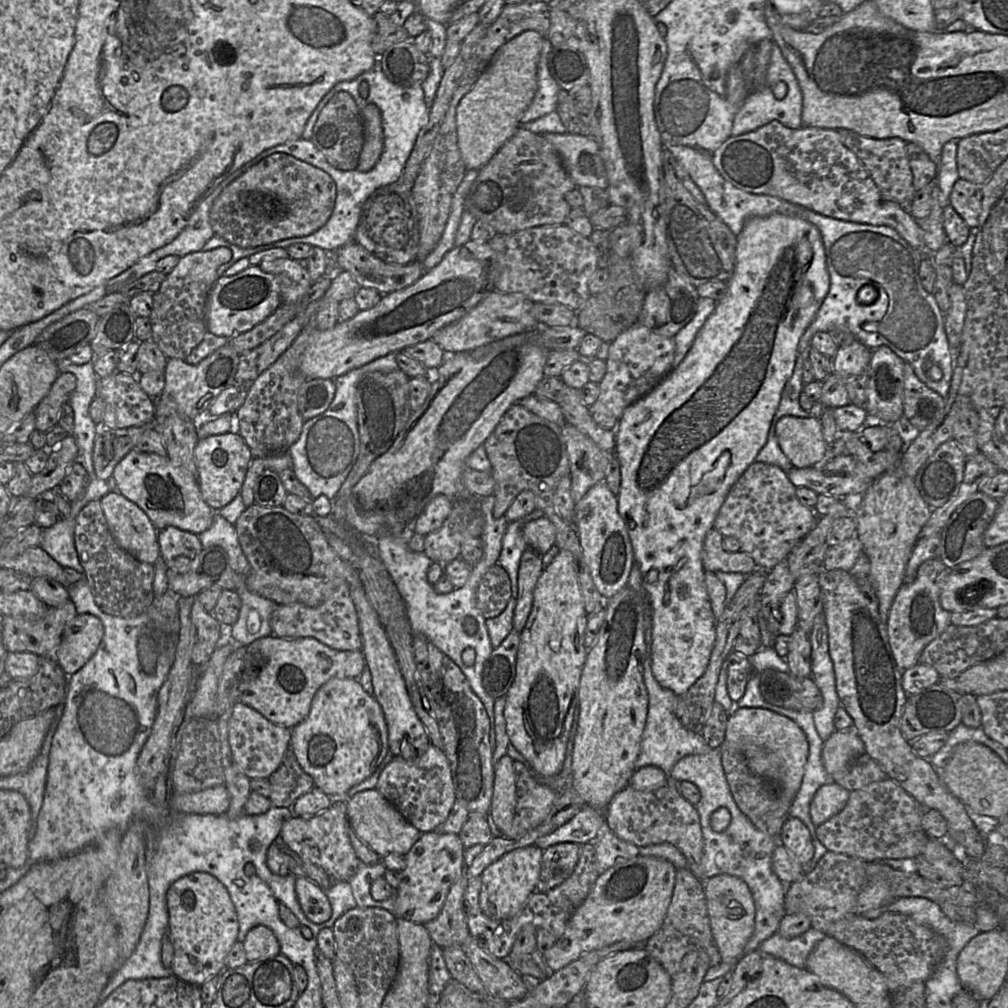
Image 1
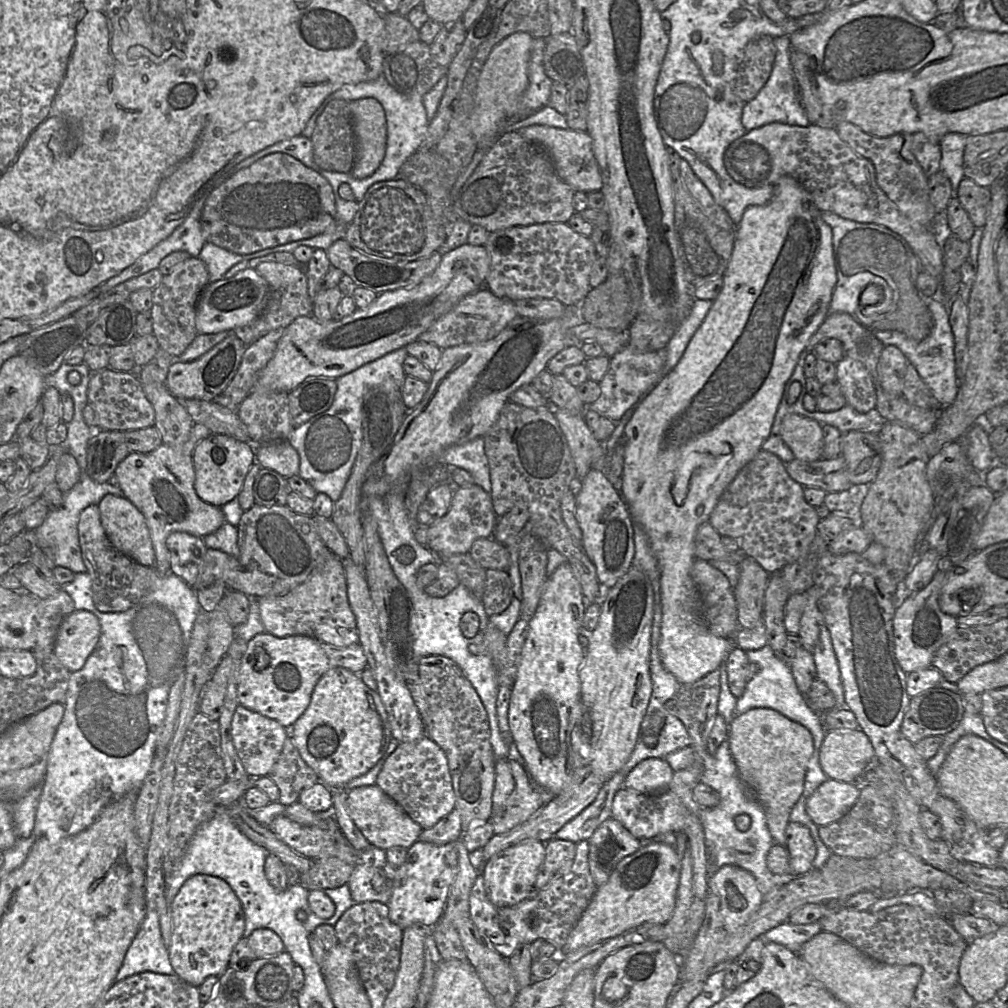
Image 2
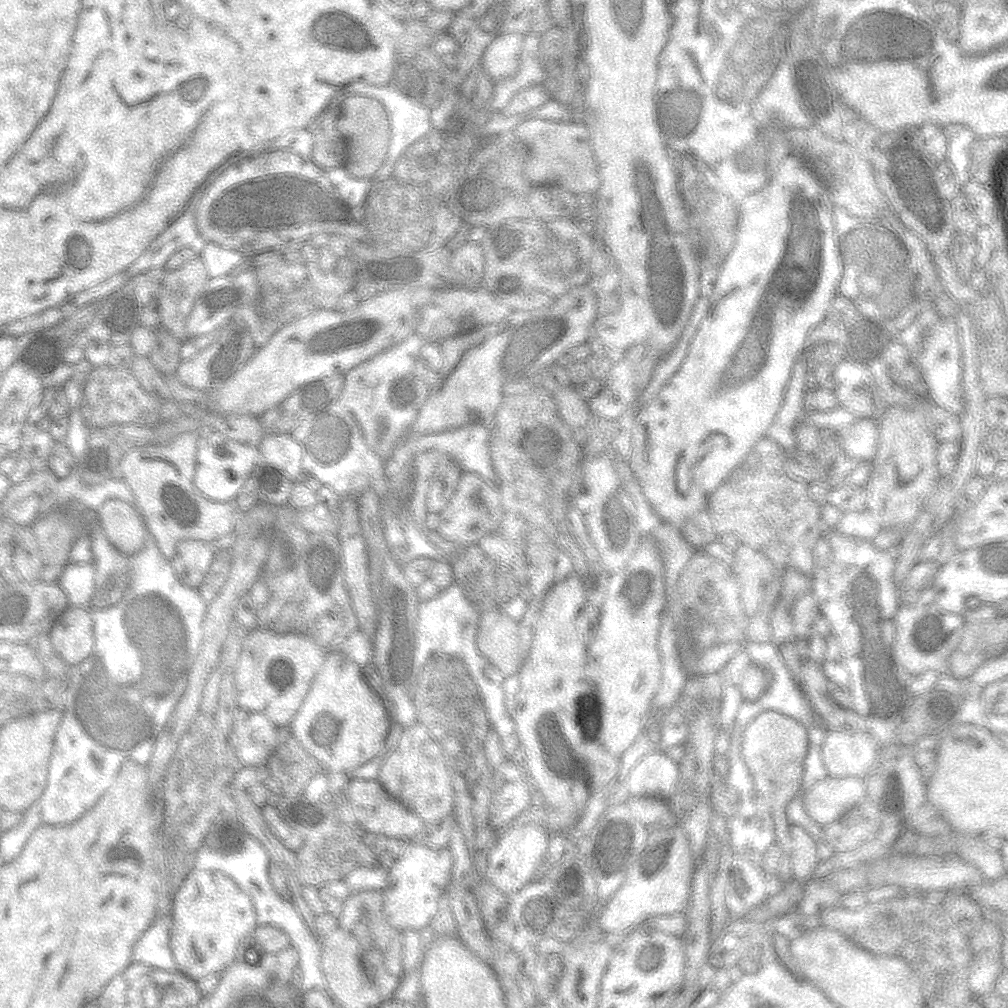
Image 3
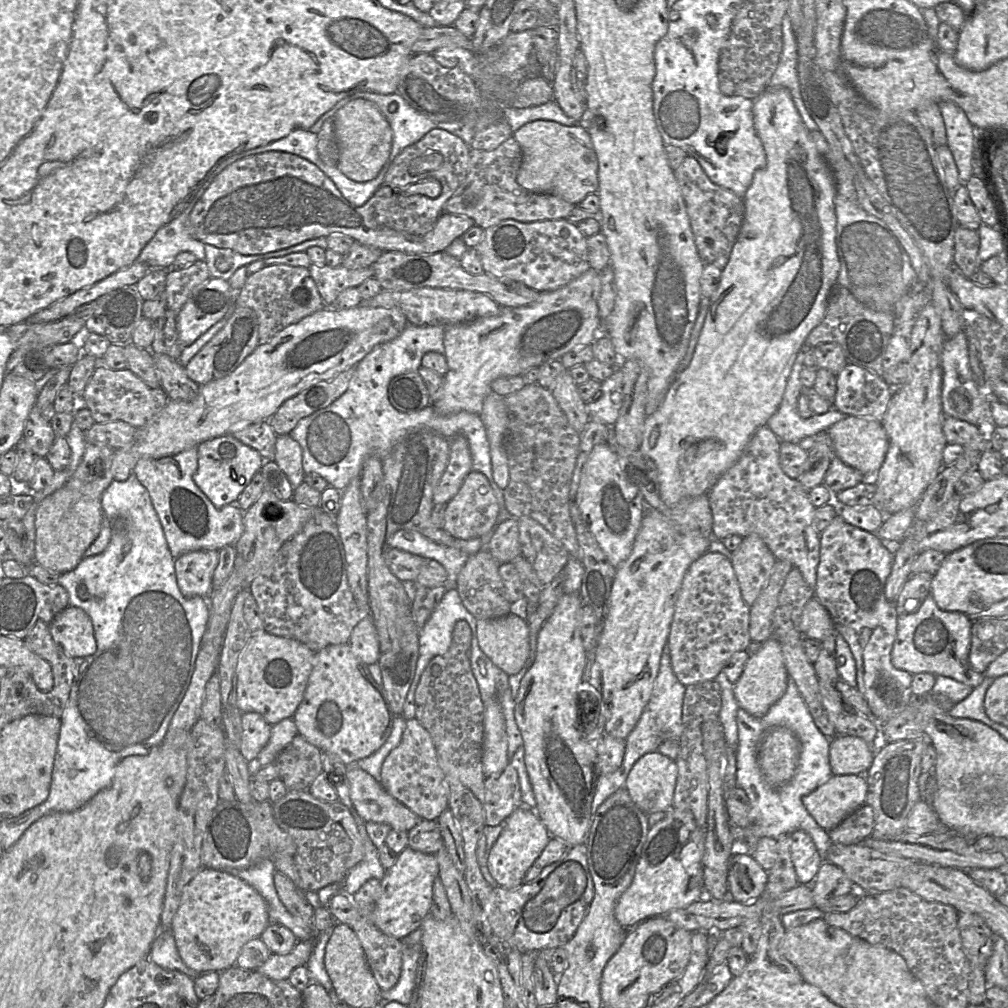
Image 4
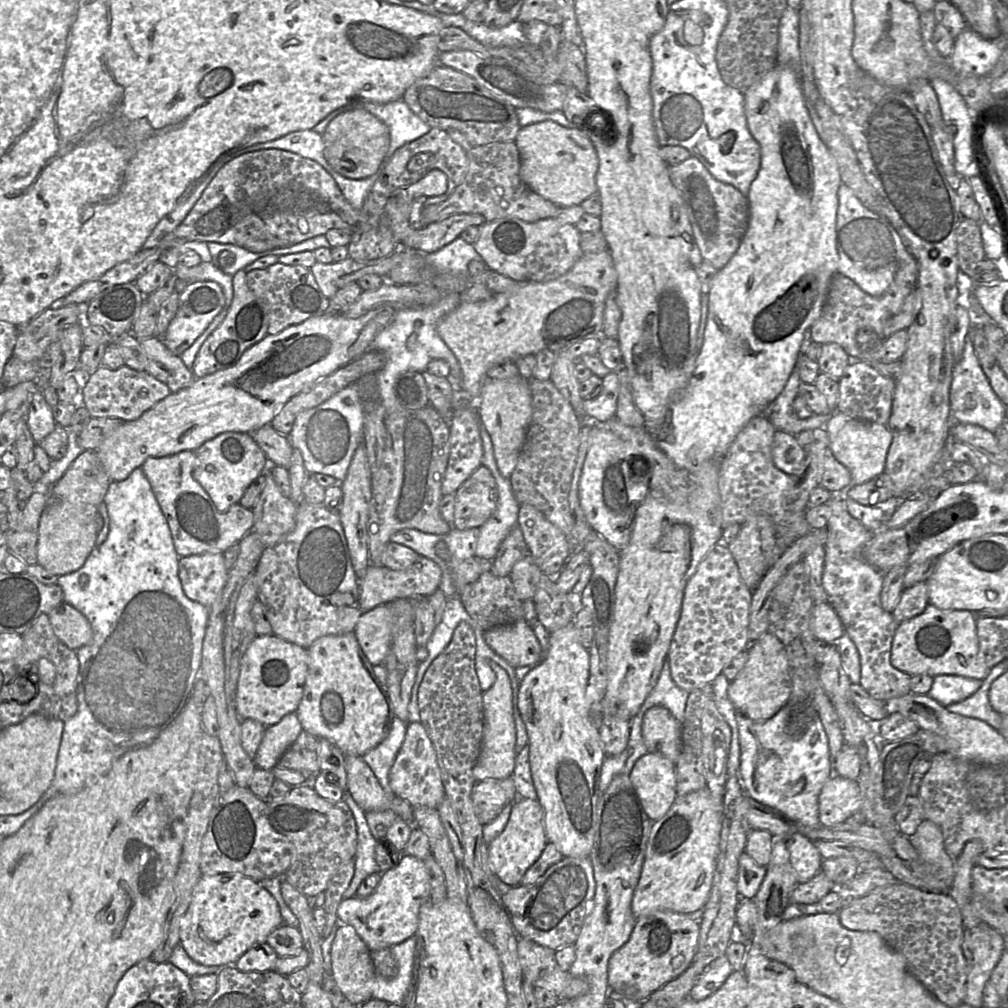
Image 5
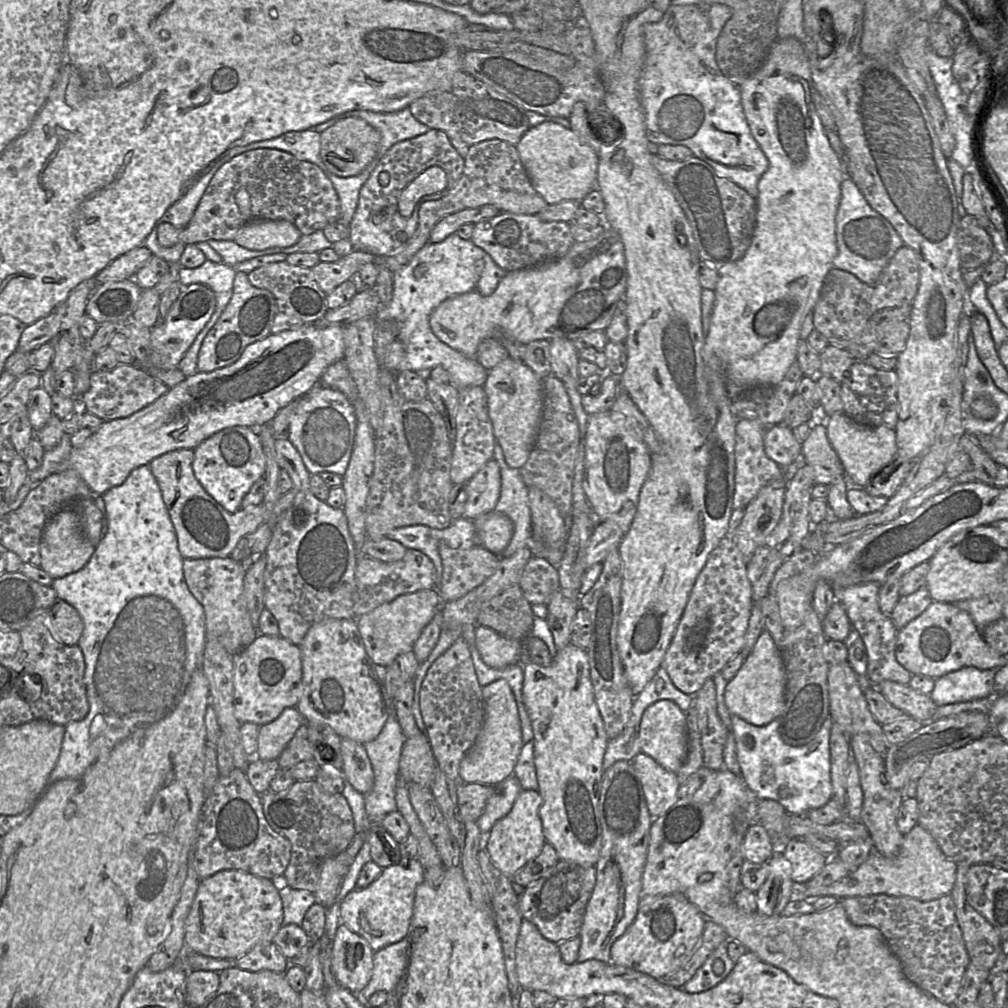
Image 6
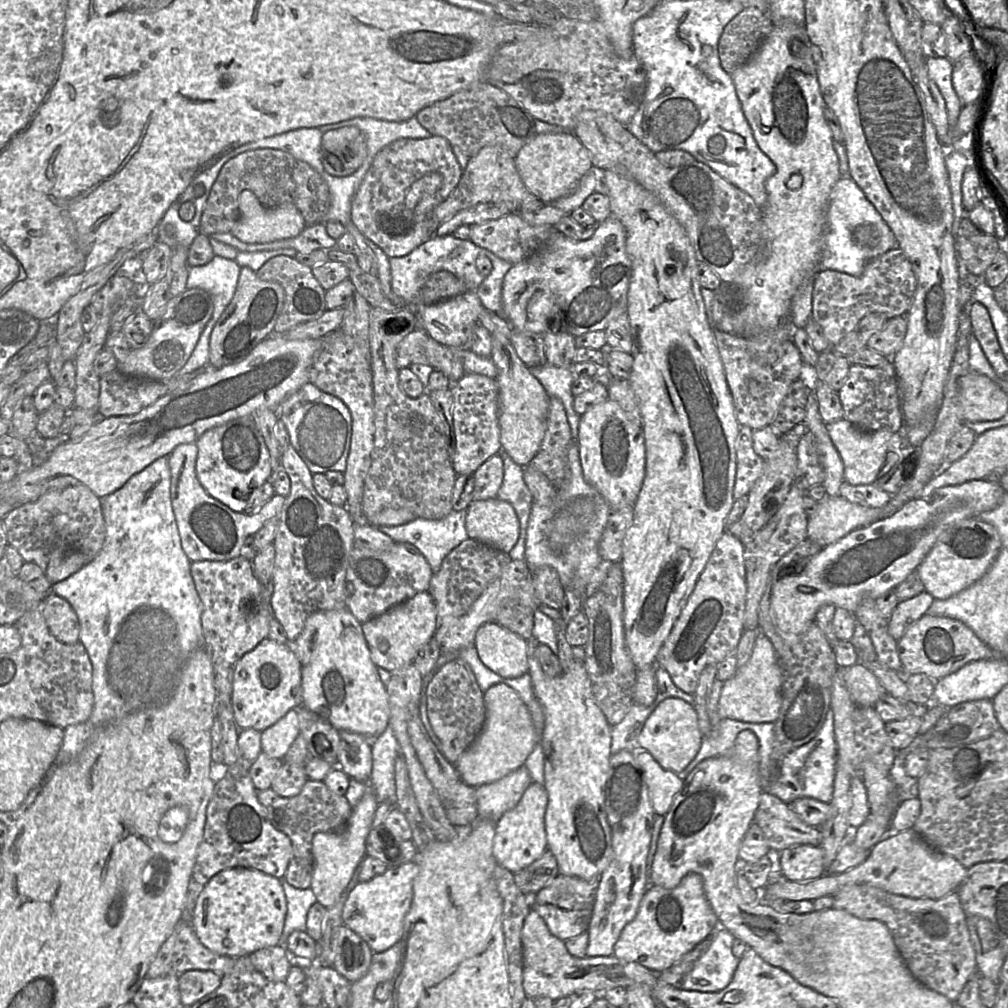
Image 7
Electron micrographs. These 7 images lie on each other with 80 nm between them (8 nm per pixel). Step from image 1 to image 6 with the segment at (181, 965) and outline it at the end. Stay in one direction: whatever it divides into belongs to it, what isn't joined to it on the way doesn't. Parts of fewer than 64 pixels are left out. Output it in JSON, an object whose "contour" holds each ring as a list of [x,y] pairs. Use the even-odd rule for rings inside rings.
{"contour":[[[222,870],[199,882],[185,922],[185,945],[200,955],[235,960],[254,946],[272,942],[283,926],[283,903],[270,879],[242,870]]]}

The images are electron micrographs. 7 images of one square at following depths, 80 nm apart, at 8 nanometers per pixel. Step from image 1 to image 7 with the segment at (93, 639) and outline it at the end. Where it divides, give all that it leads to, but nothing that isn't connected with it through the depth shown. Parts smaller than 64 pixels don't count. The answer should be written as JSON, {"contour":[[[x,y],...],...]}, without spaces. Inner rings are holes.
{"contour":[[[50,591],[41,602],[41,611],[50,633],[57,640],[69,645],[79,641],[80,623],[67,600]]]}

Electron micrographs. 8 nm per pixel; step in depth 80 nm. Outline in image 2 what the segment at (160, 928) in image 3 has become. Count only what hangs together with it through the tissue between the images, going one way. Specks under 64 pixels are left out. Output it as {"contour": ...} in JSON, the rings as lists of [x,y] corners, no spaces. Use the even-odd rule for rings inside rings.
{"contour":[[[147,910],[115,981],[118,982],[142,972],[176,975],[170,963],[169,950],[162,938],[159,915],[155,910]]]}

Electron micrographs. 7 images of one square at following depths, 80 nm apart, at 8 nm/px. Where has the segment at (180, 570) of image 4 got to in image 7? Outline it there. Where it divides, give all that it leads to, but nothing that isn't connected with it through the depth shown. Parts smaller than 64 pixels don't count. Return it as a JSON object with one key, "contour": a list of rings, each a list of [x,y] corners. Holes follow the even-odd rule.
{"contour":[[[241,556],[227,561],[194,561],[191,562],[190,571],[196,591],[203,604],[201,624],[205,647],[211,654],[212,662],[234,666],[246,653],[268,638],[269,623],[275,616],[270,601],[264,597],[264,586],[253,573],[252,561]]]}

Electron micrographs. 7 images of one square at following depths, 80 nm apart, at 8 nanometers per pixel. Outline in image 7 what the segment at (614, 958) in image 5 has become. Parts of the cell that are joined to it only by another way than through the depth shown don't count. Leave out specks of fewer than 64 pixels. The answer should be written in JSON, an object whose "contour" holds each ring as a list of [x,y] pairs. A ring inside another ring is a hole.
{"contour":[[[689,873],[673,889],[649,885],[636,916],[624,927],[614,944],[613,955],[658,974],[709,938],[717,927],[718,919],[706,899],[702,877]]]}

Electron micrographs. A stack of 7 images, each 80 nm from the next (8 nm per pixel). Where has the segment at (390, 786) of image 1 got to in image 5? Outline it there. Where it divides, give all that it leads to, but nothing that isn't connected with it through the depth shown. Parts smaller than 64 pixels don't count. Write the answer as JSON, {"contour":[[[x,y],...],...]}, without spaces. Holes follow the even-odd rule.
{"contour":[[[409,722],[407,732],[390,770],[390,786],[394,794],[407,800],[413,807],[437,808],[446,797],[434,745],[422,722]]]}

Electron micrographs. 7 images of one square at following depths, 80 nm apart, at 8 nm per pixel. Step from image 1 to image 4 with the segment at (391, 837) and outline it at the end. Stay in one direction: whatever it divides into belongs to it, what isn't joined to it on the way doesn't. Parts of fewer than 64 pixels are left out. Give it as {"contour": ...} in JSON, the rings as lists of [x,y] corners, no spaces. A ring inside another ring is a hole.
{"contour":[[[358,764],[347,765],[349,794],[353,805],[365,822],[389,824],[394,830],[409,832],[422,820],[408,807],[390,795],[371,774],[358,767]]]}

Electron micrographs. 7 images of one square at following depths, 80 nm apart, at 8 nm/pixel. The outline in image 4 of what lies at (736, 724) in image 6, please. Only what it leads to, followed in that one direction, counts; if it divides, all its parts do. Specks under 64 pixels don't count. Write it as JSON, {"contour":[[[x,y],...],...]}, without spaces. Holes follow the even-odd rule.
{"contour":[[[792,679],[788,680],[784,695],[762,716],[754,716],[743,708],[737,711],[738,744],[736,755],[736,785],[742,788],[754,811],[754,821],[745,828],[734,829],[734,853],[752,855],[762,837],[777,839],[795,830],[806,832],[813,840],[820,857],[826,861],[831,845],[829,831],[820,827],[803,804],[803,797],[826,782],[832,775],[829,763],[830,738],[816,726],[802,696]],[[784,726],[790,729],[800,742],[800,756],[794,776],[779,788],[771,787],[765,781],[758,763],[758,746],[764,734],[771,728]]]}

